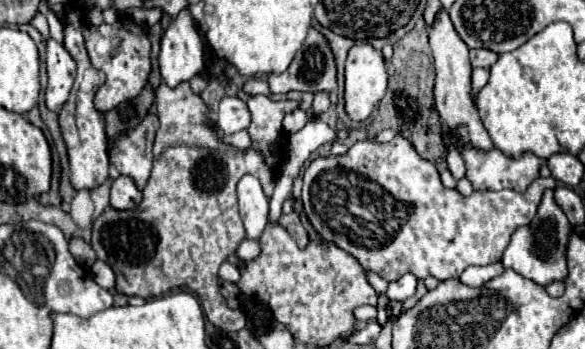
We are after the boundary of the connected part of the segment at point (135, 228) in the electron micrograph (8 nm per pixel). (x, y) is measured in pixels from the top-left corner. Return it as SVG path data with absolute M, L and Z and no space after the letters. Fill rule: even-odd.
M183 82L177 88L161 84L155 96L161 126L153 144L153 170L145 186L143 202L135 210L115 210L111 206L105 208L93 224L91 246L97 258L109 264L119 276L117 292L123 292L127 296L141 296L147 300L153 296L161 296L163 292L169 292L173 288L189 288L199 296L203 312L215 328L219 328L221 332L237 332L247 324L245 314L227 306L225 298L219 294L217 276L219 266L227 260L227 256L235 254L241 240L245 240L245 230L241 230L235 186L243 178L241 174L253 174L261 180L261 186L267 186L267 196L271 196L275 190L275 172L271 166L267 166L259 150L235 150L235 146L219 140L217 128L211 128L209 106L199 94L191 90L189 82Z

